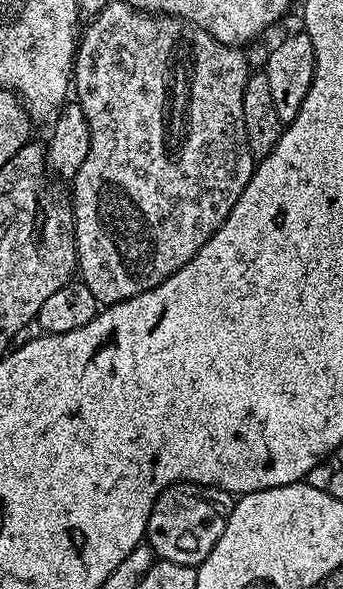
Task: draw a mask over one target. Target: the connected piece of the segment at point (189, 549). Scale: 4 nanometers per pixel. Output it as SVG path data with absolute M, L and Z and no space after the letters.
M188 483L169 485L157 496L157 502L153 505L149 522L145 528L147 544L162 561L183 563L194 567L199 566L207 559L207 555L211 555L215 543L223 535L229 517L233 513L234 504L234 494L222 489L210 489L207 485L191 485Z

